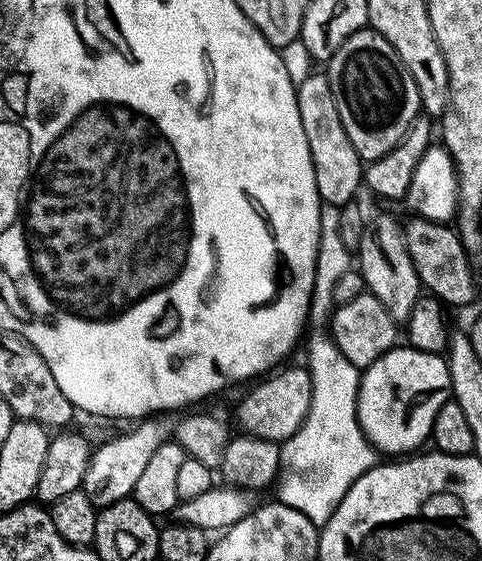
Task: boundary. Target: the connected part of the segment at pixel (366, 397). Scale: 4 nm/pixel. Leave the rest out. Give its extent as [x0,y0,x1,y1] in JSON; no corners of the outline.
[358,347,452,455]

